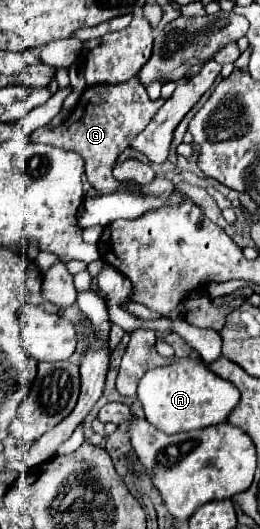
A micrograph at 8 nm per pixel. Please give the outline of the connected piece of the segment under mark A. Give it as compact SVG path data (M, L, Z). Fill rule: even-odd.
M182 357L168 367L150 369L138 385L138 399L148 423L164 433L180 433L226 421L230 411L238 405L238 389L234 389L226 379L214 375L202 361Z

